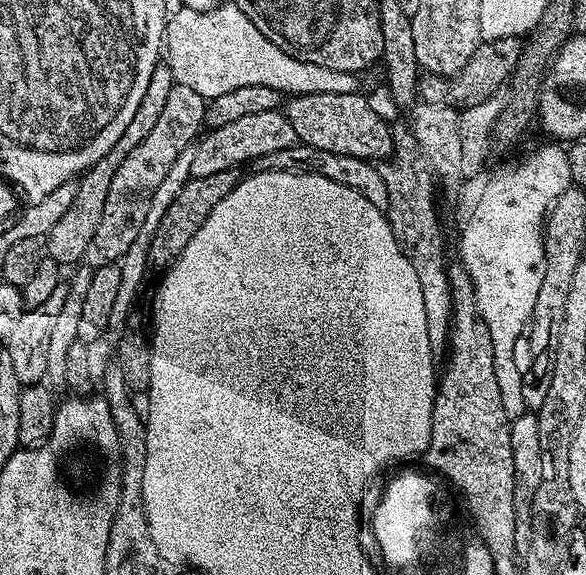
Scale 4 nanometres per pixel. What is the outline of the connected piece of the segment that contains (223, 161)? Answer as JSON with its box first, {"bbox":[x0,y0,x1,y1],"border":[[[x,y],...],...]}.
{"bbox":[191,110,296,176],"border":[[[265,110],[265,114],[249,114],[246,118],[229,122],[220,128],[210,129],[194,145],[191,175],[204,176],[229,172],[238,169],[240,167],[238,164],[250,165],[265,154],[277,154],[277,150],[291,148],[296,143],[293,126],[289,126],[289,118],[282,111]]]}

